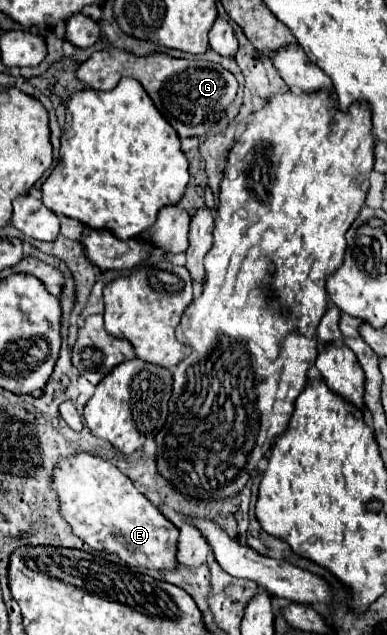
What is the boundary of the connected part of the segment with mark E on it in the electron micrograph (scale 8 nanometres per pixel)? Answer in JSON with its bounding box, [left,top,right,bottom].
[52,455,178,571]

